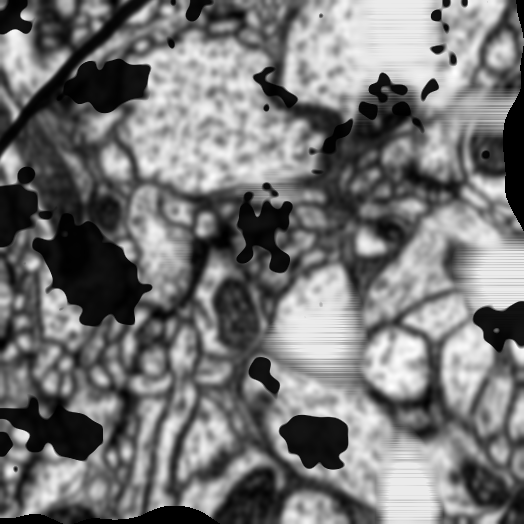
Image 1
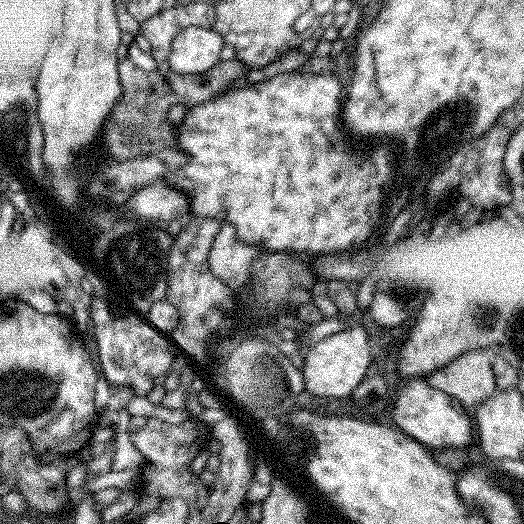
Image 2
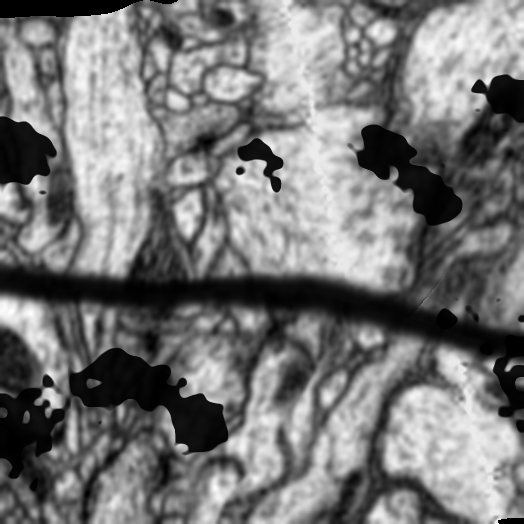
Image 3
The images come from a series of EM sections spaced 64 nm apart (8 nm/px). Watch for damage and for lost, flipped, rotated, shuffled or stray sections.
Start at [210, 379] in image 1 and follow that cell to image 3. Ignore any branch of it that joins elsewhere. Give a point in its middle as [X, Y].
[329, 392]

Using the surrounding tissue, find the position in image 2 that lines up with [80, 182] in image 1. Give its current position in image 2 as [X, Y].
[87, 236]

